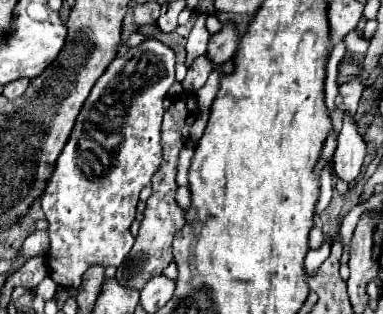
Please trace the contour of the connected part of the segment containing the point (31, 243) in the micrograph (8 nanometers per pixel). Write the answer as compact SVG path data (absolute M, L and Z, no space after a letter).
M33 231L27 239L25 239L25 243L23 243L23 247L19 249L19 255L17 257L21 257L21 259L31 259L31 257L37 257L37 255L45 255L45 251L49 249L49 235L47 235L47 231Z

